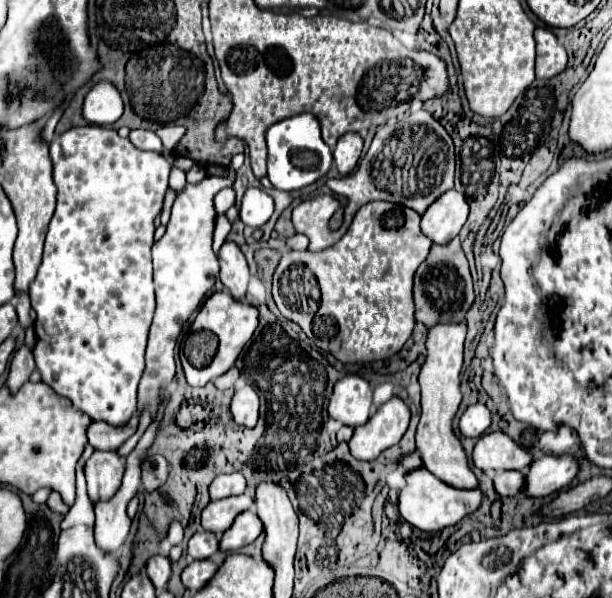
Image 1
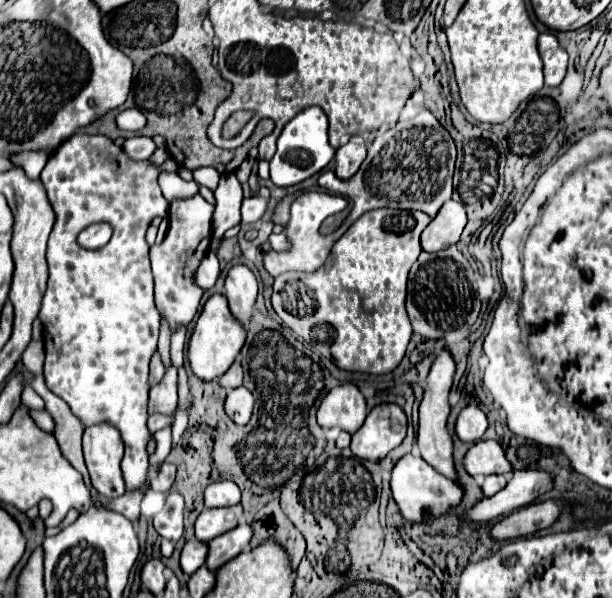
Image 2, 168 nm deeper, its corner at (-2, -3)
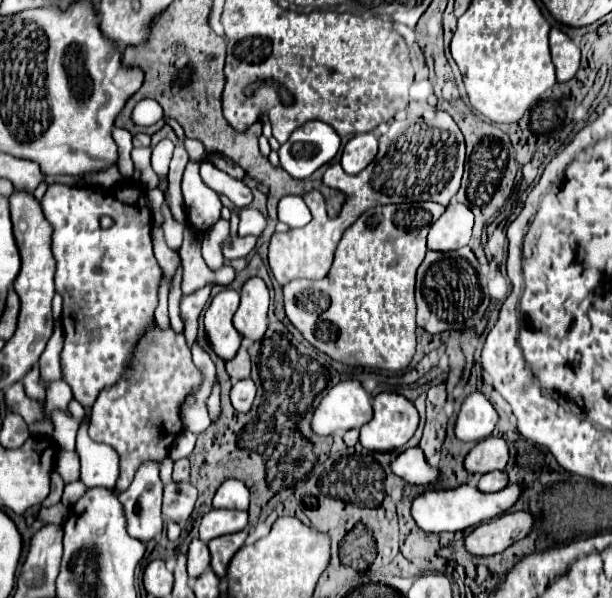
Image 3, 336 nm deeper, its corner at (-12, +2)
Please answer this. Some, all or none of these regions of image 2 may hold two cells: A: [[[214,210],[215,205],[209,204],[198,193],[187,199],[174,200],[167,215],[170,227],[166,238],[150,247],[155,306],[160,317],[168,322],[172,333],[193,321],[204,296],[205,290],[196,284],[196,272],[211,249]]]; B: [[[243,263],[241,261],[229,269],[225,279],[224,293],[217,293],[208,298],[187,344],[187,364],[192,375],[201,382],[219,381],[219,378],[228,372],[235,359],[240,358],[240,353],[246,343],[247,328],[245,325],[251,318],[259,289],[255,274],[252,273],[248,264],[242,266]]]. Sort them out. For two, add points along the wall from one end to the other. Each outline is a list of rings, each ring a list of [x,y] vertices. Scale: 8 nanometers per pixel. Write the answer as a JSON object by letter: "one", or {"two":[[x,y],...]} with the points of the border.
{"A":"one","B":{"two":[[224,293],[231,313],[244,325]]}}

